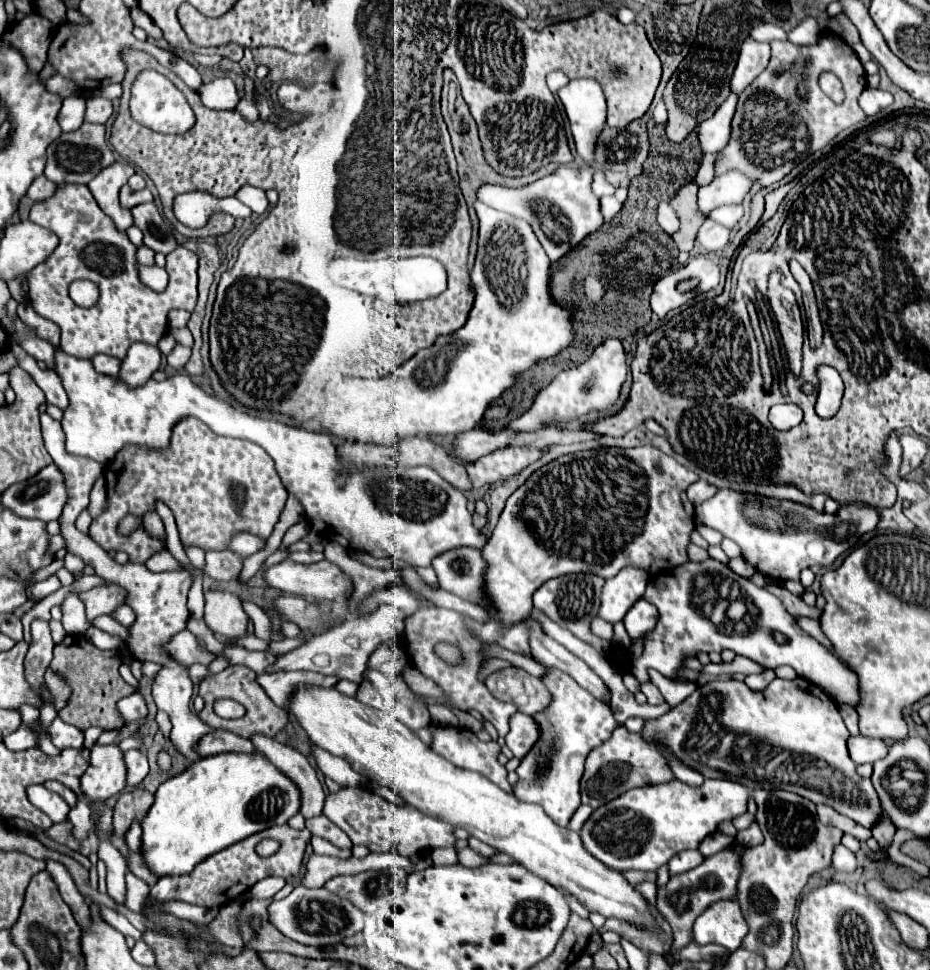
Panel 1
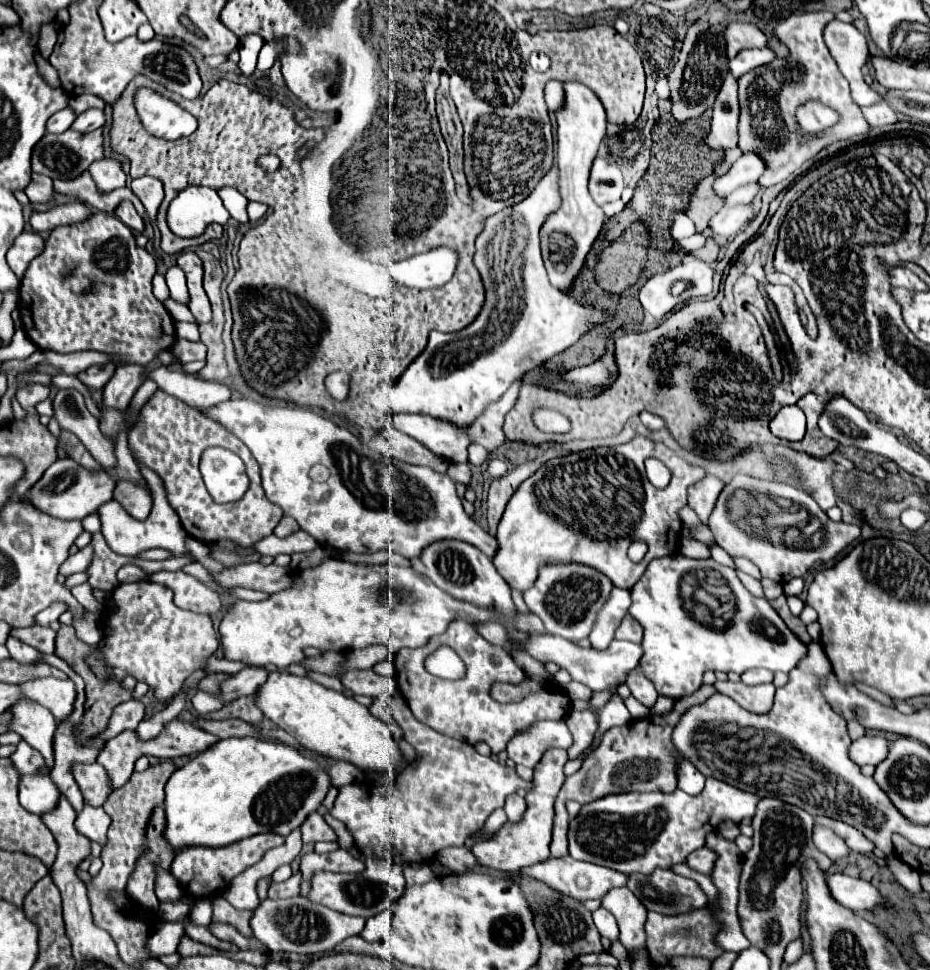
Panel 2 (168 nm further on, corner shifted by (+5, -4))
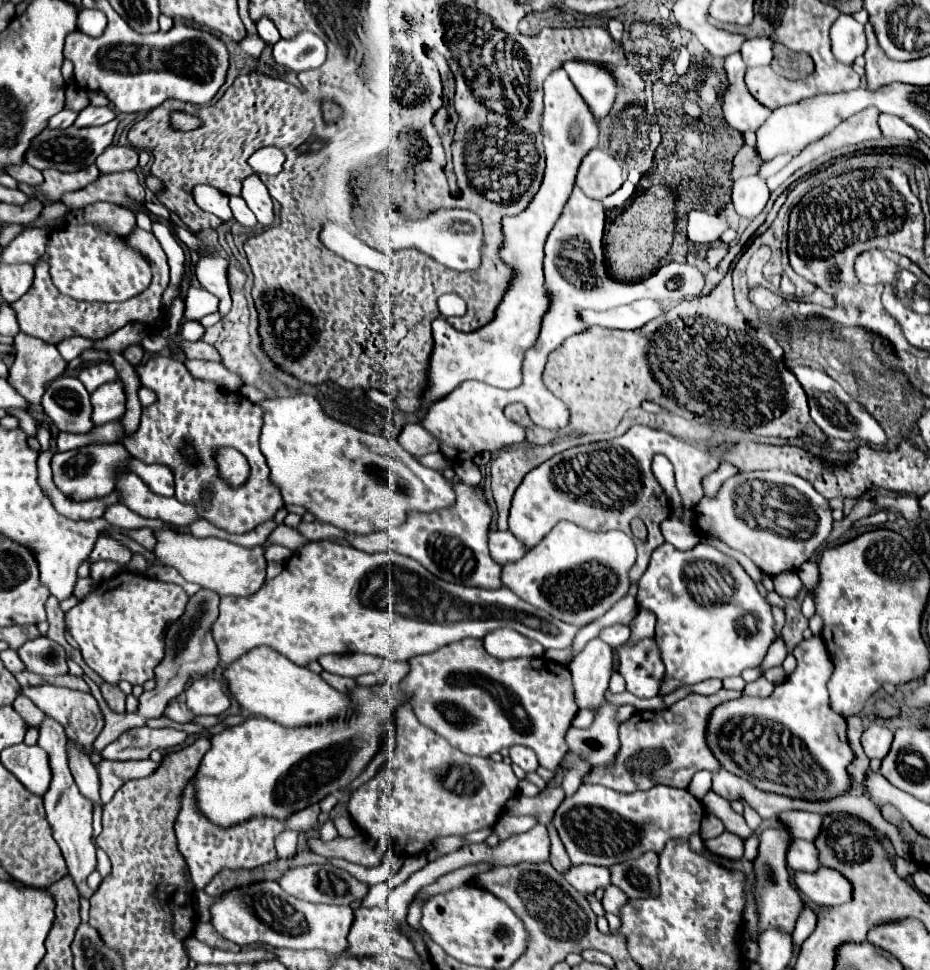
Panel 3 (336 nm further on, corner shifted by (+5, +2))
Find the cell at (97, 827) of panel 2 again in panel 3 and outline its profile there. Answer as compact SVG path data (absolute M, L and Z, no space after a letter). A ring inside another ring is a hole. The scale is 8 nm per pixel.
M68 742L68 756L70 756L70 770L72 770L72 776L74 776L74 780L76 780L76 786L80 788L80 794L82 794L84 798L88 798L88 800L92 802L92 806L102 804L100 794L98 794L100 782L98 782L96 768L94 768L94 764L90 762L90 758L84 756L84 754L74 746L74 742Z

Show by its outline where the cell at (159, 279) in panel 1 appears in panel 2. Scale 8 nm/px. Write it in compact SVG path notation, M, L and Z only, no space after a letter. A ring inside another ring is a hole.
M168 300L166 302L166 310L172 314L172 318L174 320L190 320L190 322L196 322L196 318L194 318L194 314L188 310L188 306L184 306L184 304L176 304L174 300Z

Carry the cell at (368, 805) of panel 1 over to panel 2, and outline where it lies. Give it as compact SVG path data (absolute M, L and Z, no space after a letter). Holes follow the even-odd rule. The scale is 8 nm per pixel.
M392 696L388 700L388 712L394 716L398 726L402 728L402 738L414 746L416 750L416 760L414 766L410 764L394 782L390 784L380 784L380 786L368 786L362 790L362 784L350 784L342 786L340 794L334 802L334 808L330 814L338 820L342 820L348 830L354 836L354 842L359 851L366 857L372 854L376 858L388 858L396 856L402 858L400 862L416 862L416 864L426 864L430 858L436 856L442 848L448 846L462 846L464 840L480 832L484 828L486 818L500 806L504 806L504 800L508 794L518 792L524 788L524 780L516 774L512 766L500 764L494 758L486 758L478 754L470 744L446 738L444 734L428 728L426 724L418 722L414 714L410 712L408 704L400 696Z

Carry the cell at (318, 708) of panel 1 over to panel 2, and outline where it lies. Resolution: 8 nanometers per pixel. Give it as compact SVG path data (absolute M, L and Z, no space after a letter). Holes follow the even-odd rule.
M274 670L268 674L264 686L260 686L256 692L254 702L268 720L286 730L298 744L312 752L346 760L368 772L388 772L404 766L398 744L384 722L374 718L370 710L358 704L354 698L328 690L310 678Z

